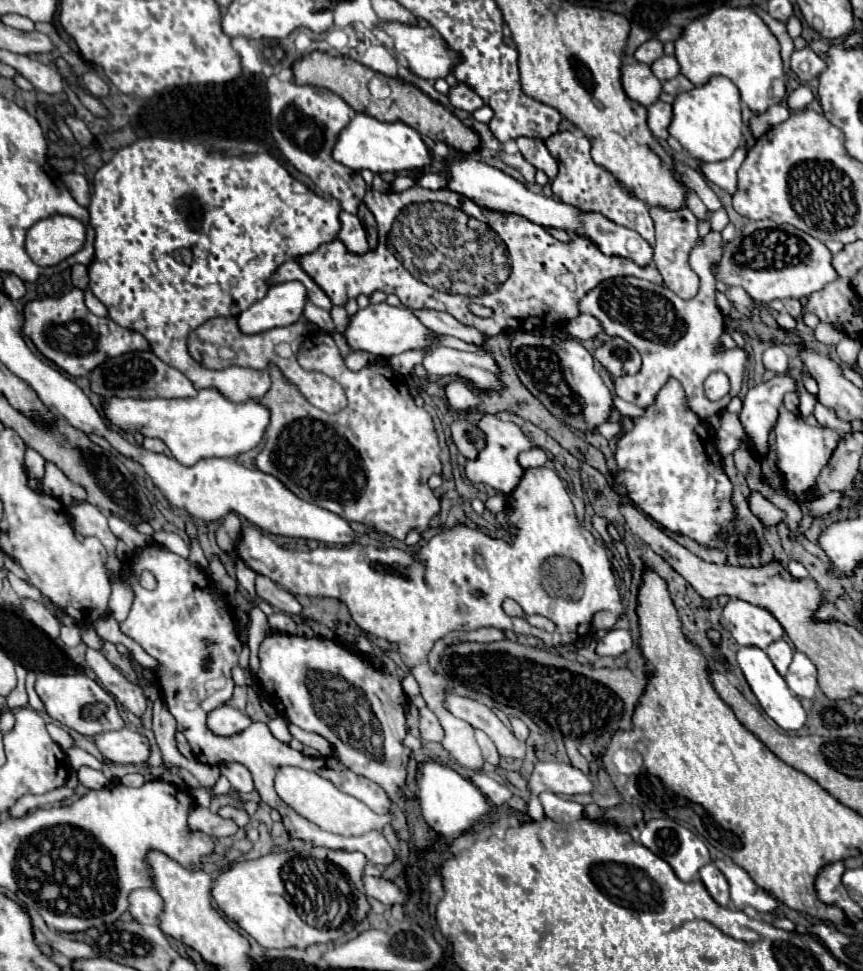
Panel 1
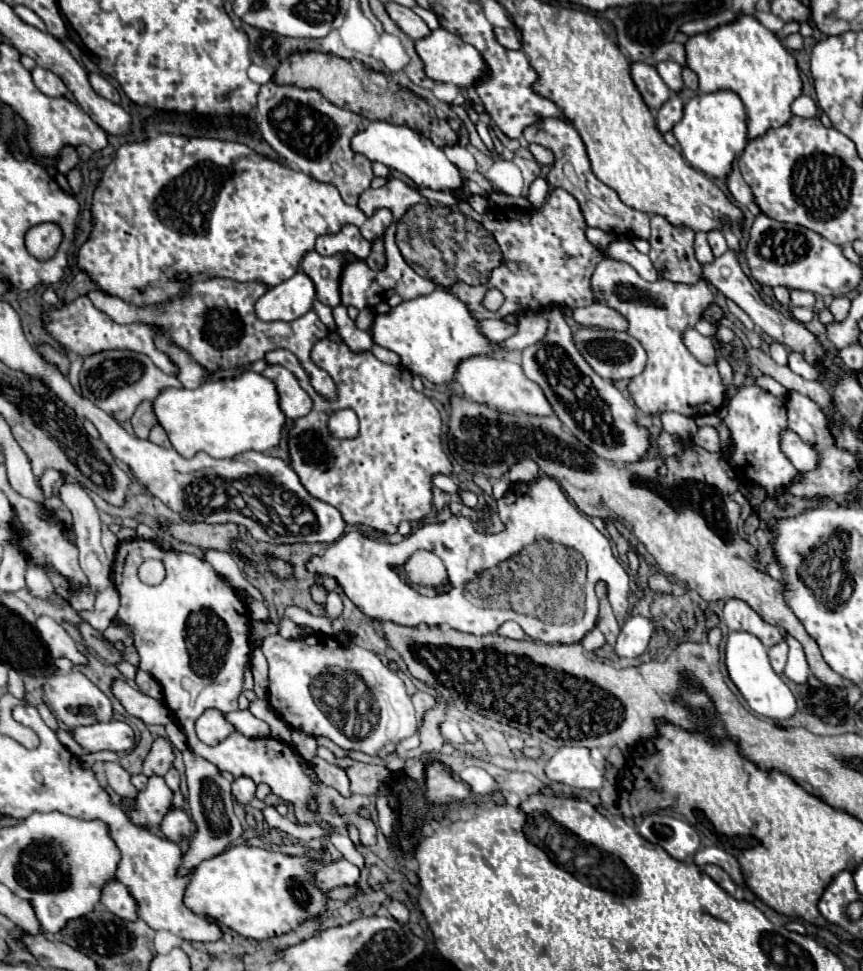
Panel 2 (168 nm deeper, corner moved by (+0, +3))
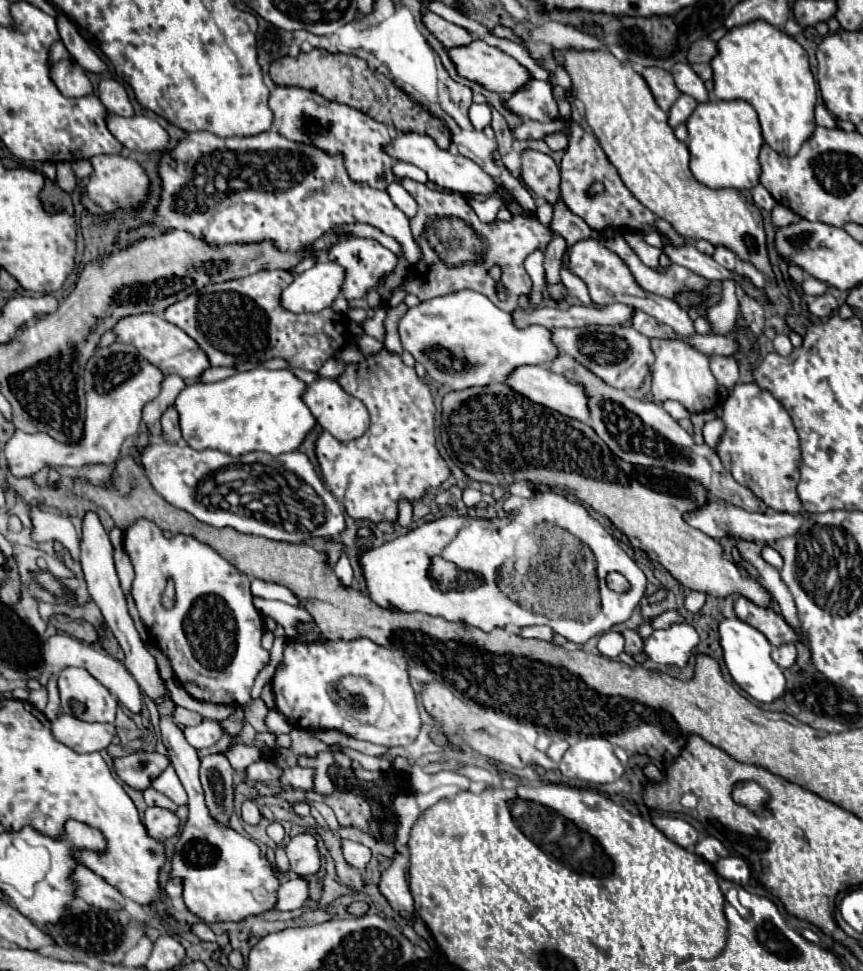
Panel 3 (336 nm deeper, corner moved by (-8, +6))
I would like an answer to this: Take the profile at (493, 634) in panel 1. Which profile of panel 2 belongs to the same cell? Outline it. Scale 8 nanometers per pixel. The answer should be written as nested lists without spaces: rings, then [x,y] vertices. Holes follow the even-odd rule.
[[[508,621],[508,623],[504,623],[498,631],[496,631],[500,637],[510,637],[510,639],[524,639],[524,631],[520,629],[520,625],[518,623],[512,623],[512,621]]]

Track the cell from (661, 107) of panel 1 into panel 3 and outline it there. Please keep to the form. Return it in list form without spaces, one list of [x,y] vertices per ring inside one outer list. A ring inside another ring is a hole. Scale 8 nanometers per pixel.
[[[680,94],[680,98],[674,102],[674,106],[672,106],[670,112],[668,112],[668,116],[670,116],[670,126],[676,128],[678,124],[686,122],[696,106],[698,106],[698,102],[696,102],[692,96]]]

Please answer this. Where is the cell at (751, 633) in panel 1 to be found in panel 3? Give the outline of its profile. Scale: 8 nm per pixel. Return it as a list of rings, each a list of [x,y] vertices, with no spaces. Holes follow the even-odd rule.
[[[740,596],[734,604],[736,616],[746,624],[760,630],[772,646],[782,646],[788,642],[796,642],[796,632],[784,622],[784,618],[774,608],[760,608],[752,600]]]

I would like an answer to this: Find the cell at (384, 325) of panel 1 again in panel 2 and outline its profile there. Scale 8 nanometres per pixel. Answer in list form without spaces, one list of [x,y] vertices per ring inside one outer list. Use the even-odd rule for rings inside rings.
[[[436,289],[426,297],[402,301],[388,313],[378,313],[372,321],[370,335],[376,345],[398,353],[408,371],[438,385],[454,381],[454,371],[460,359],[496,353],[496,343],[478,333],[478,323],[470,317],[468,307],[446,289]]]

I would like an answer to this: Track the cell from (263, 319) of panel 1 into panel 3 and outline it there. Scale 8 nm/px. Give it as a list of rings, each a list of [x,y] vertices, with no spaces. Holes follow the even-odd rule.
[[[318,260],[310,270],[304,270],[294,276],[294,282],[282,292],[282,306],[290,312],[320,312],[330,308],[338,298],[344,282],[344,268],[330,260]]]

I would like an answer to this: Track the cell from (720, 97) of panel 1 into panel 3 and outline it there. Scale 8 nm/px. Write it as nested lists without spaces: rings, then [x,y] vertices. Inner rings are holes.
[[[710,100],[698,104],[686,122],[690,172],[708,188],[752,190],[760,182],[758,154],[764,144],[756,110],[744,100]]]

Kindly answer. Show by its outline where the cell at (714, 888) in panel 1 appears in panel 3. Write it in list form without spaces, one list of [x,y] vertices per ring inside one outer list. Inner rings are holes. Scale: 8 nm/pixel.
[[[728,856],[728,858],[722,858],[720,862],[716,862],[714,870],[724,878],[724,880],[730,880],[734,884],[740,884],[740,886],[746,886],[748,878],[750,878],[750,866],[744,858],[738,858],[738,856]]]

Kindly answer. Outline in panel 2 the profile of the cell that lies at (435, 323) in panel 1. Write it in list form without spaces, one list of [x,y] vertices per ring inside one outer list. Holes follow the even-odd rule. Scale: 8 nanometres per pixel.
[[[480,321],[480,333],[484,333],[484,337],[488,337],[490,341],[504,341],[508,339],[514,331],[516,331],[516,325],[508,325],[506,321]]]

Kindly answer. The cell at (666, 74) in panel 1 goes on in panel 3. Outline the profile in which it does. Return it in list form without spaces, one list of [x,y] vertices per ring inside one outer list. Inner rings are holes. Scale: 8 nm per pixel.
[[[676,64],[670,72],[672,72],[674,82],[682,94],[688,94],[688,96],[696,98],[698,102],[710,100],[710,94],[706,90],[704,82],[696,76],[696,72],[690,68],[690,64]]]

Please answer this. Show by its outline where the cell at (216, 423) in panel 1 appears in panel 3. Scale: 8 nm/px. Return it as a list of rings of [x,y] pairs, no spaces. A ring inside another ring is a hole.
[[[254,368],[236,372],[234,376],[214,384],[186,386],[176,398],[180,414],[182,438],[194,450],[214,448],[232,456],[242,456],[254,450],[272,456],[294,452],[316,426],[316,418],[302,400],[306,382],[290,370]]]

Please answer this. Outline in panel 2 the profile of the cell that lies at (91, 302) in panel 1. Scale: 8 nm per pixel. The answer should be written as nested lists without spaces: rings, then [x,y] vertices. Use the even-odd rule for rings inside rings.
[[[200,279],[196,281],[186,293],[188,297],[182,299],[172,299],[168,301],[164,307],[134,307],[124,303],[118,297],[110,297],[102,291],[96,293],[88,293],[92,305],[96,305],[96,309],[100,309],[102,313],[106,313],[112,321],[116,323],[150,323],[150,325],[162,325],[164,329],[170,329],[174,341],[186,349],[194,361],[198,361],[200,365],[204,365],[210,371],[218,371],[218,369],[232,369],[238,365],[250,365],[254,361],[260,361],[264,357],[264,353],[272,351],[272,349],[288,349],[292,351],[300,365],[304,367],[304,371],[310,377],[312,387],[316,389],[316,393],[320,393],[322,397],[336,397],[336,383],[332,381],[332,377],[328,377],[328,373],[324,373],[324,369],[320,369],[318,365],[314,365],[310,361],[310,349],[318,339],[328,337],[328,329],[326,325],[318,319],[318,315],[314,311],[308,311],[306,315],[302,315],[296,321],[260,321],[254,313],[254,303],[258,301],[258,297],[262,297],[268,291],[266,285],[262,283],[238,283],[232,279]]]

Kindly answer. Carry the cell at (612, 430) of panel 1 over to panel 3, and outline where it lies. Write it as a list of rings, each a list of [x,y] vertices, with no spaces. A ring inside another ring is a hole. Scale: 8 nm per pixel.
[[[668,400],[668,402],[662,404],[662,408],[664,408],[664,410],[666,410],[674,420],[690,418],[690,412],[688,412],[684,406],[680,406],[680,402],[672,402],[672,400]]]

